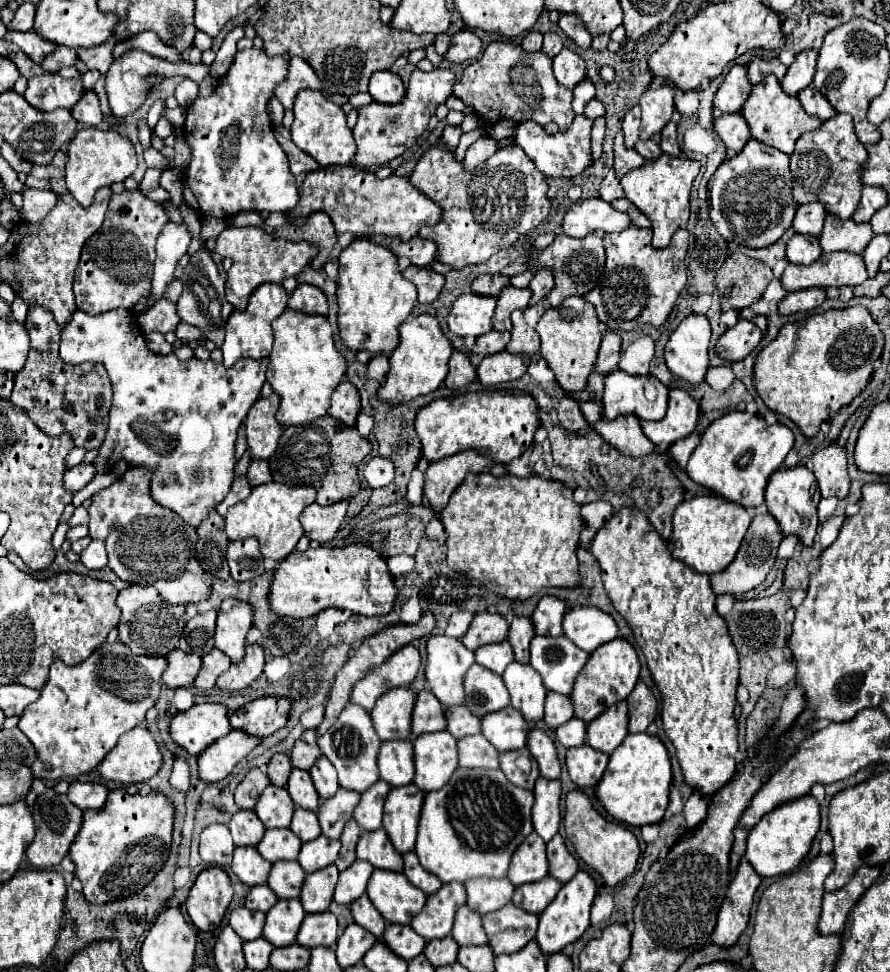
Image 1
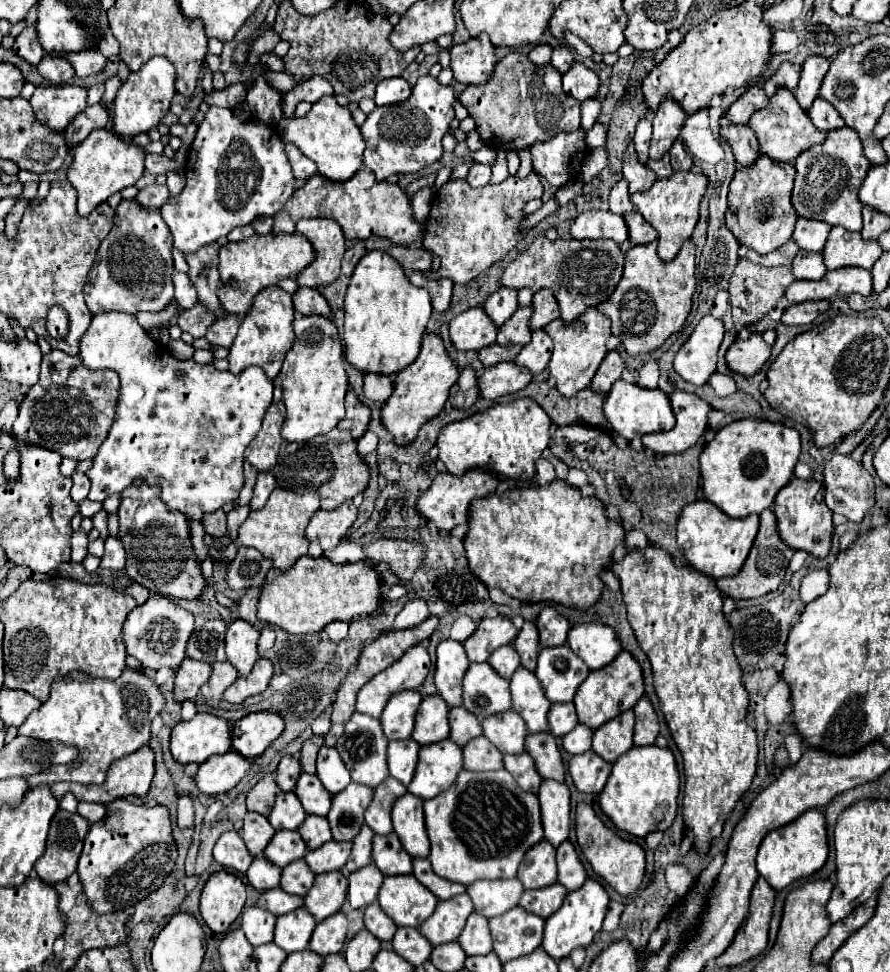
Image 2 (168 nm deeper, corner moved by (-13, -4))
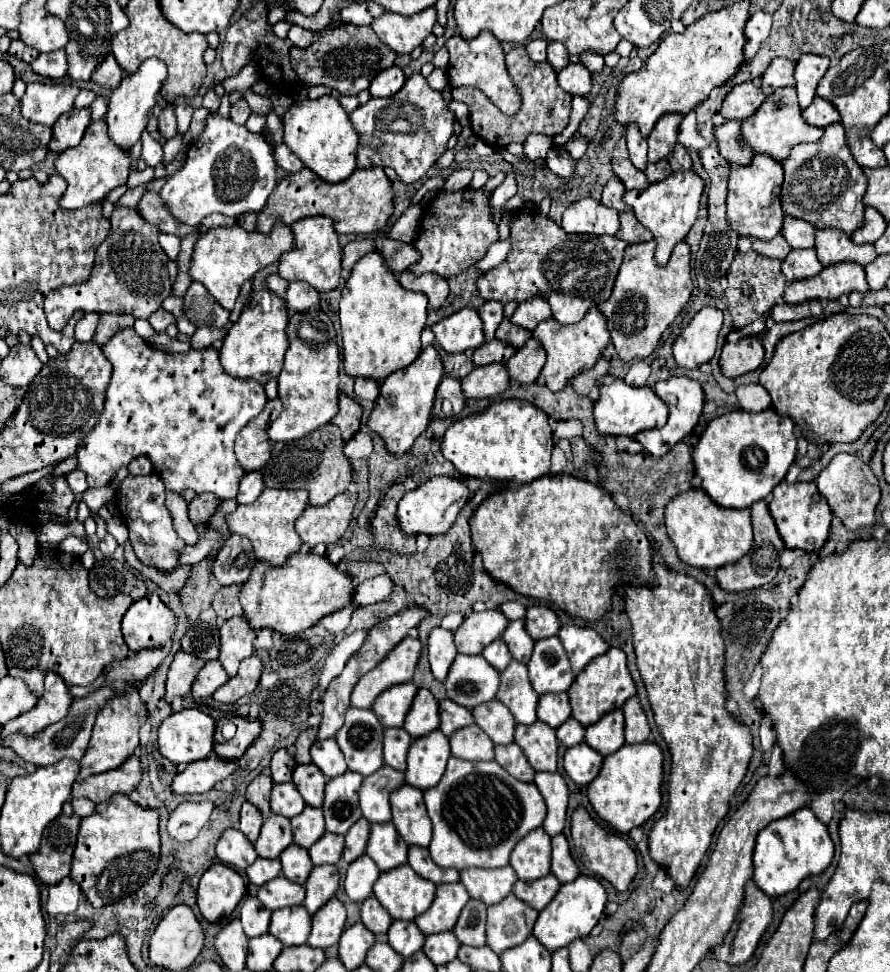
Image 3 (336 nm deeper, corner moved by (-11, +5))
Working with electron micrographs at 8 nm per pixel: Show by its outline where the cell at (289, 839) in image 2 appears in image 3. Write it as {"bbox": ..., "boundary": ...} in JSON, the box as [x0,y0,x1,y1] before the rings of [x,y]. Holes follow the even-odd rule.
{"bbox":[256,814,292,858],"boundary":[[[272,814],[264,820],[260,836],[256,840],[256,852],[260,858],[278,858],[284,848],[292,844],[290,820],[278,814]]]}

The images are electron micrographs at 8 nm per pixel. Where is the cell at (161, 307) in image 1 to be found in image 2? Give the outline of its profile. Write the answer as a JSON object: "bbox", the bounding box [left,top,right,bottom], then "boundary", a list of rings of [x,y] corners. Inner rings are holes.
{"bbox":[178,305,214,337],"boundary":[[[200,305],[192,307],[192,309],[184,309],[178,317],[178,327],[186,333],[190,333],[192,337],[204,337],[206,329],[214,323],[214,317],[208,315],[208,311]]]}

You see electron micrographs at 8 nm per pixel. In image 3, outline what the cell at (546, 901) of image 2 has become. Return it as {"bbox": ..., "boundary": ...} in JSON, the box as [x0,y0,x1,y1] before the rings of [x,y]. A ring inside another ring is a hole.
{"bbox":[512,874,560,910],"boundary":[[[548,874],[544,878],[538,878],[534,882],[524,882],[518,880],[512,888],[512,894],[518,896],[520,900],[524,900],[528,906],[532,906],[534,910],[542,910],[550,904],[550,900],[556,896],[560,888],[560,882],[554,874]]]}

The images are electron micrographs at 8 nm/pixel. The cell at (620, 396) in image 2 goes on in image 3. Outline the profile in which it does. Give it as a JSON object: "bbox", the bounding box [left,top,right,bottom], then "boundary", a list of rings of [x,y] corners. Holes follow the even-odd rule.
{"bbox":[594,380,668,436],"boundary":[[[614,380],[608,386],[600,386],[600,398],[594,404],[594,424],[596,430],[604,436],[634,436],[642,430],[662,428],[668,420],[668,406],[658,400],[652,388],[632,388],[624,380]]]}

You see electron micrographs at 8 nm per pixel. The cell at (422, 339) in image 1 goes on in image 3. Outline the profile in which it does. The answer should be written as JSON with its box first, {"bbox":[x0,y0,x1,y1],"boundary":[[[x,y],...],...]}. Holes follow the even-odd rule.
{"bbox":[368,346,444,456],"boundary":[[[428,346],[408,368],[394,372],[392,376],[388,376],[388,380],[382,382],[378,400],[368,418],[368,428],[384,440],[390,454],[394,456],[406,454],[412,448],[414,440],[428,428],[432,406],[434,406],[434,394],[442,376],[444,370],[442,370],[440,356],[434,346]]]}

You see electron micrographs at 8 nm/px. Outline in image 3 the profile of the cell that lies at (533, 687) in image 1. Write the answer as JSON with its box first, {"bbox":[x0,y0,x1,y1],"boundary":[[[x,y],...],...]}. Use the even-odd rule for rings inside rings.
{"bbox":[496,660,538,724],"boundary":[[[512,660],[508,668],[500,674],[500,688],[496,698],[512,712],[520,724],[534,724],[538,694],[530,686],[526,664]]]}

